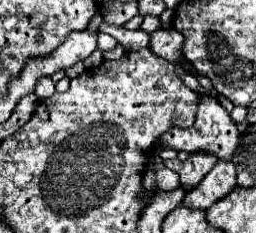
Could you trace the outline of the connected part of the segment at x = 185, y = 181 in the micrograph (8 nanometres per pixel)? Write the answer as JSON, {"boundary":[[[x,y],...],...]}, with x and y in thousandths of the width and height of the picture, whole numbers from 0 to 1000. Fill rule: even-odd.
{"boundary":[[[758,652],[742,661],[719,695],[688,687],[648,687],[641,712],[680,730],[703,755],[703,781],[727,815],[750,815],[758,798],[781,790],[781,773],[813,747],[820,721],[836,721],[844,704],[844,670],[836,661],[805,661],[805,652]]]}

